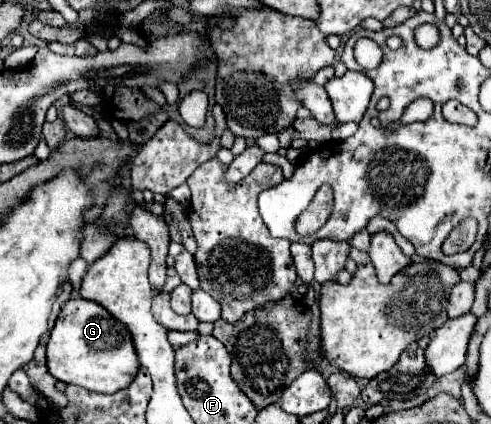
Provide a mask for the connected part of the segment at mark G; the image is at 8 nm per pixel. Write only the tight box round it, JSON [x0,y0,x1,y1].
[46,299,140,393]

